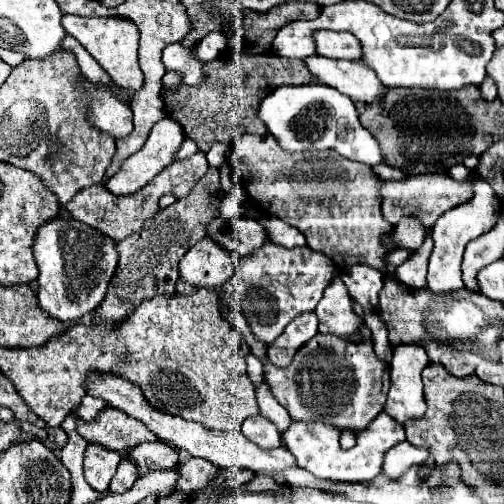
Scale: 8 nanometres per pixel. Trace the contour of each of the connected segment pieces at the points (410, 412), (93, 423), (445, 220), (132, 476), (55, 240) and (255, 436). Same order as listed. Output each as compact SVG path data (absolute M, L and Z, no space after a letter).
M399 344L393 350L391 362L391 390L385 402L385 412L405 424L409 418L423 416L423 384L421 372L429 364L427 350L421 344Z
M79 408L71 410L71 416L77 420L77 434L81 434L87 442L99 444L107 450L133 448L141 442L159 440L143 422L127 416L117 408L103 408L93 420L83 420L79 416Z
M455 164L449 170L449 176L453 176L453 180L457 180L457 182L471 184L475 196L469 202L459 204L457 208L451 208L449 212L445 212L435 222L435 226L431 228L431 238L433 238L435 246L433 246L433 252L431 252L431 258L429 258L427 288L431 292L435 292L435 294L447 294L447 292L463 288L461 260L463 260L465 244L471 242L471 240L475 240L477 236L489 232L489 228L493 228L493 224L497 224L499 214L501 214L501 198L495 194L495 190L487 182L487 178L483 178L481 174L477 174L477 170L471 170L465 164Z
M119 452L119 454L121 454L121 462L117 466L117 472L115 472L111 484L109 484L109 490L117 492L117 494L127 492L139 478L139 466L129 458L129 452Z
M51 218L37 230L33 254L39 266L39 304L61 322L75 322L95 310L117 266L115 242L75 218Z
M261 414L251 416L249 420L245 420L243 434L247 436L247 440L257 444L259 448L277 448L277 446L281 446L281 434Z

